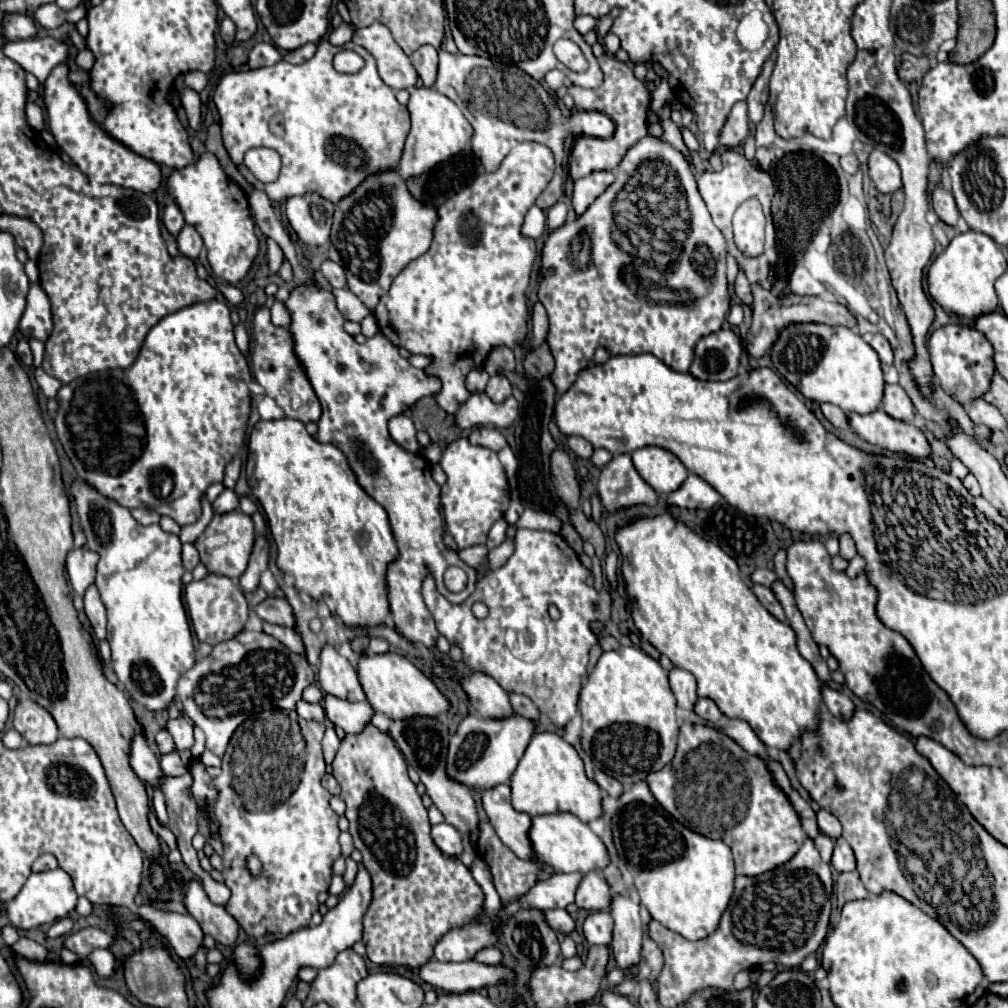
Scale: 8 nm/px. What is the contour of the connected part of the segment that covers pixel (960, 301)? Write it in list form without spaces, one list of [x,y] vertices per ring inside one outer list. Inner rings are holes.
[[[967,230],[957,234],[949,246],[939,254],[929,272],[929,292],[937,304],[941,304],[947,312],[955,312],[957,316],[977,318],[981,314],[989,314],[997,308],[997,292],[993,288],[995,280],[1007,270],[1003,248],[987,234]]]

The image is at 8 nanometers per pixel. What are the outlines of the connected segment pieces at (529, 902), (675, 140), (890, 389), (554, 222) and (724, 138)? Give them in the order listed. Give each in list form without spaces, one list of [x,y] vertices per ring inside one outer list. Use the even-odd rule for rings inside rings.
[[[579,872],[573,874],[551,874],[547,880],[539,880],[519,902],[513,902],[507,908],[501,908],[499,920],[503,922],[507,916],[517,912],[519,908],[539,908],[539,910],[553,910],[565,908],[575,900],[575,890],[581,880]]]
[[[665,106],[658,115],[662,119],[664,140],[669,142],[675,149],[679,150],[685,156],[686,160],[692,164],[691,153],[684,144],[680,128],[670,120],[671,109],[669,106]]]
[[[893,384],[893,386],[885,386],[885,392],[883,392],[883,402],[881,402],[881,408],[897,418],[897,420],[903,420],[903,422],[913,422],[915,414],[913,414],[913,404],[909,400],[909,396],[905,394],[905,390],[899,386],[899,384]]]
[[[557,202],[549,212],[547,212],[547,226],[549,230],[559,228],[567,218],[567,206],[563,202]]]
[[[737,102],[721,132],[719,132],[719,148],[735,148],[739,144],[745,142],[745,138],[749,136],[749,120],[747,120],[747,104],[745,102]]]

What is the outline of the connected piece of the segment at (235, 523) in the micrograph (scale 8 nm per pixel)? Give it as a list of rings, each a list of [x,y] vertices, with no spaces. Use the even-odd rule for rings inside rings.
[[[233,510],[233,512],[227,512],[227,514],[215,514],[213,520],[209,522],[209,526],[205,528],[201,540],[195,542],[195,546],[199,548],[199,556],[201,556],[201,562],[205,564],[205,568],[213,574],[221,574],[221,576],[227,576],[231,580],[237,580],[245,568],[247,568],[247,562],[249,562],[249,554],[251,554],[251,548],[253,548],[253,542],[255,542],[255,532],[253,532],[253,522],[251,522],[251,516],[243,514],[241,510]],[[215,534],[223,534],[227,538],[227,542],[223,546],[217,546],[217,548],[211,548],[207,550],[201,542],[209,536],[215,536]]]

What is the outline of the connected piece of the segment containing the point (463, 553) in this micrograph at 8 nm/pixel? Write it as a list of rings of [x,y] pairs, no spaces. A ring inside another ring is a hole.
[[[479,544],[479,546],[471,546],[471,548],[465,548],[465,550],[459,550],[457,554],[459,554],[459,558],[461,558],[465,564],[469,564],[469,566],[473,566],[477,572],[485,574],[485,572],[487,572],[487,566],[485,566],[483,562],[485,562],[487,552],[489,552],[487,546]]]

